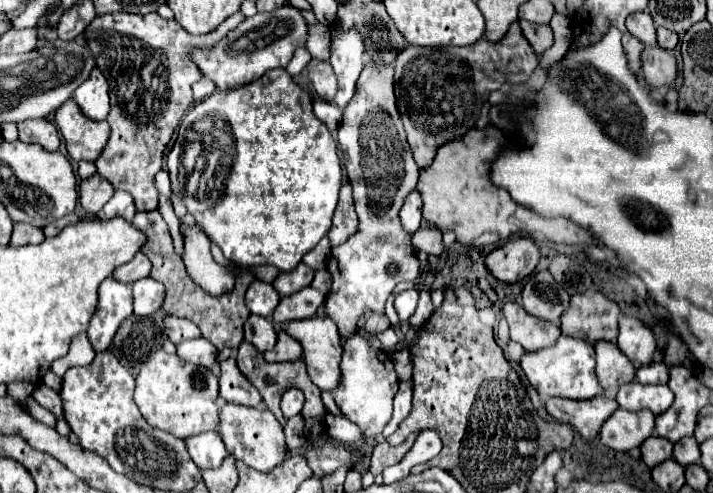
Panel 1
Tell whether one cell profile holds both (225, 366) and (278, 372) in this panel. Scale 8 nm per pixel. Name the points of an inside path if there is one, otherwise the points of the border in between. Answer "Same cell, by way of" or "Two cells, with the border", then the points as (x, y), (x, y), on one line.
Two cells, with the border (235, 356), (238, 369), (260, 392), (263, 405)

